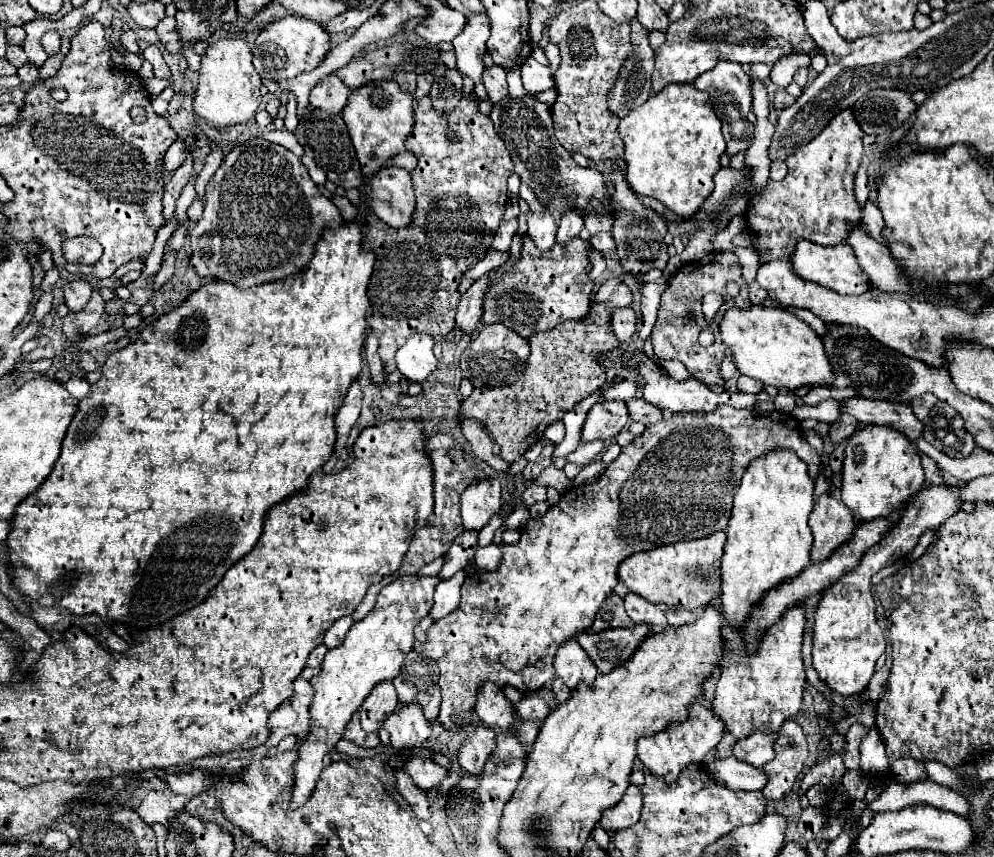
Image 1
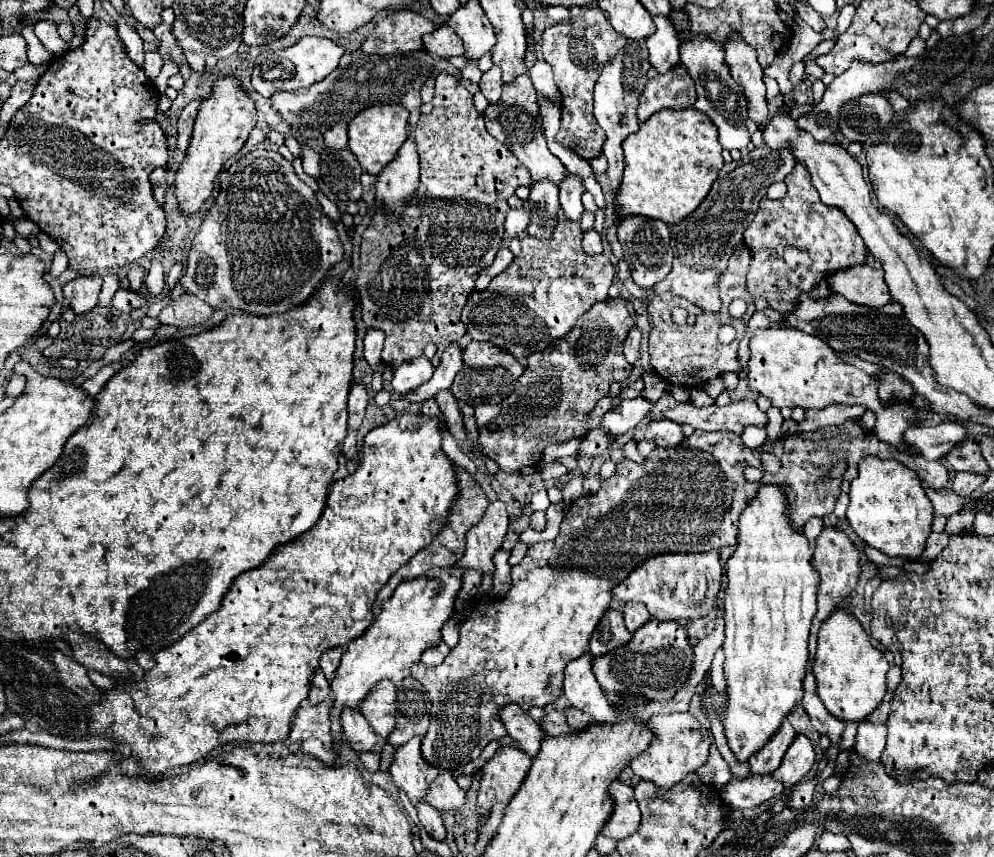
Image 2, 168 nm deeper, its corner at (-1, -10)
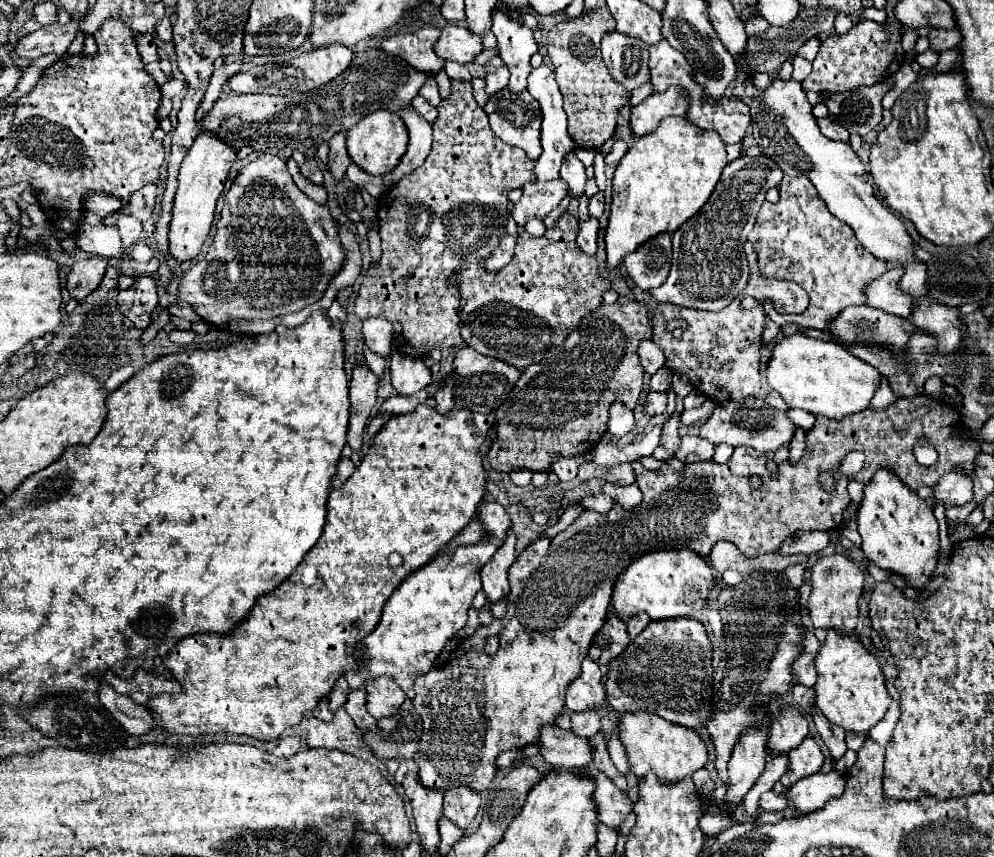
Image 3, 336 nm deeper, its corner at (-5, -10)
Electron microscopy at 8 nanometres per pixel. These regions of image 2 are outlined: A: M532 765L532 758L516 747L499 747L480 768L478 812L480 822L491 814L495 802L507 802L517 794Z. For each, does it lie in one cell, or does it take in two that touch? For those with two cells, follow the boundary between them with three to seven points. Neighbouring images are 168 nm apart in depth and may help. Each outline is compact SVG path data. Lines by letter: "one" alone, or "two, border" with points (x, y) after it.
A: one

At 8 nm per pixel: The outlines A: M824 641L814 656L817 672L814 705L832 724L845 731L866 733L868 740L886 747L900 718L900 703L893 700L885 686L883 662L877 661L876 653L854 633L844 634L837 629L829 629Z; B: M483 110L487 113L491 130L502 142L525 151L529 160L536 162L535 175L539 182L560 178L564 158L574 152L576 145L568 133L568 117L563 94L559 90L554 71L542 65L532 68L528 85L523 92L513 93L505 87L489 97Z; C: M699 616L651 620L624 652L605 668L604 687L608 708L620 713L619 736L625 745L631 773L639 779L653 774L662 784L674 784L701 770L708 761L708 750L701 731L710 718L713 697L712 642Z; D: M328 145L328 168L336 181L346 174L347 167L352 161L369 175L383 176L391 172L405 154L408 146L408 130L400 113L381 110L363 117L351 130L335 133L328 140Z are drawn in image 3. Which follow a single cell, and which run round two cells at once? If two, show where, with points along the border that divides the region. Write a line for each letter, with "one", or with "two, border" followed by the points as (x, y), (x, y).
A: two, border (893, 700), (882, 717), (867, 733)
B: two, border (526, 88), (528, 93), (538, 103), (541, 113), (540, 144), (542, 151), (536, 161)
C: two, border (620, 713), (649, 711), (669, 721), (685, 725), (700, 732)
D: two, border (346, 132), (345, 145), (347, 153), (352, 160)

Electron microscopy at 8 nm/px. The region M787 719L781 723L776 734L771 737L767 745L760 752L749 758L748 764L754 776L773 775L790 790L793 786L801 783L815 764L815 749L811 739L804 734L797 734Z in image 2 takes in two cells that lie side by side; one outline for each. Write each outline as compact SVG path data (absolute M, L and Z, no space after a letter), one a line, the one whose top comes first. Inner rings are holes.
M787 719L783 721L781 727L767 742L767 745L749 758L748 764L752 775L772 775L772 772L779 768L783 756L785 756L789 746L798 735L791 725Z
M798 734L789 746L787 753L777 770L772 772L773 778L780 780L790 790L801 783L815 764L815 749L811 739L804 734Z

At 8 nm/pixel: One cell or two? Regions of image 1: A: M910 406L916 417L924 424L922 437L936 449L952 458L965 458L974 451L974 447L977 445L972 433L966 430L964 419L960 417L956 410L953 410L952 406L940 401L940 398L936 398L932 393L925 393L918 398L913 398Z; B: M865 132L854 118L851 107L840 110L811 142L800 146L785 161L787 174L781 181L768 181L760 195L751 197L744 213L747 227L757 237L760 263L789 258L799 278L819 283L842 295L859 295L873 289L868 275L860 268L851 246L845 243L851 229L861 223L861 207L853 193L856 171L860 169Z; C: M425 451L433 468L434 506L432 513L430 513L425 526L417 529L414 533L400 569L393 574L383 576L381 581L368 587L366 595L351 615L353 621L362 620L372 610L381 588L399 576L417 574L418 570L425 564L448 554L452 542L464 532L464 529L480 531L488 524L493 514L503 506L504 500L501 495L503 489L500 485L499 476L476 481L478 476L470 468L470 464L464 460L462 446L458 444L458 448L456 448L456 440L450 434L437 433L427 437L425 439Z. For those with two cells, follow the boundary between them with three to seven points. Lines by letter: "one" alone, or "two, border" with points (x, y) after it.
A: one
B: two, border (844, 243), (823, 245), (801, 238), (795, 244), (789, 258)
C: two, border (475, 481), (459, 496), (460, 519), (464, 528)

